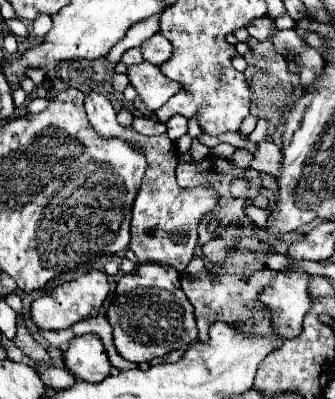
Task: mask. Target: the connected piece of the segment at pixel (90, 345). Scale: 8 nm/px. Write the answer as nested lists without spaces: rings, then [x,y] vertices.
[[[81,335],[69,343],[69,349],[63,353],[65,369],[79,381],[101,383],[111,375],[111,365],[101,345],[99,337]]]

